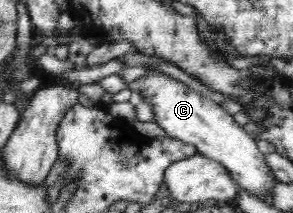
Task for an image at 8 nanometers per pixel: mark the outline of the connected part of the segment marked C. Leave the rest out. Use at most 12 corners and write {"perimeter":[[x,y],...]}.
{"perimeter":[[160,71],[128,84],[166,135],[254,193],[275,180],[229,111]]}

